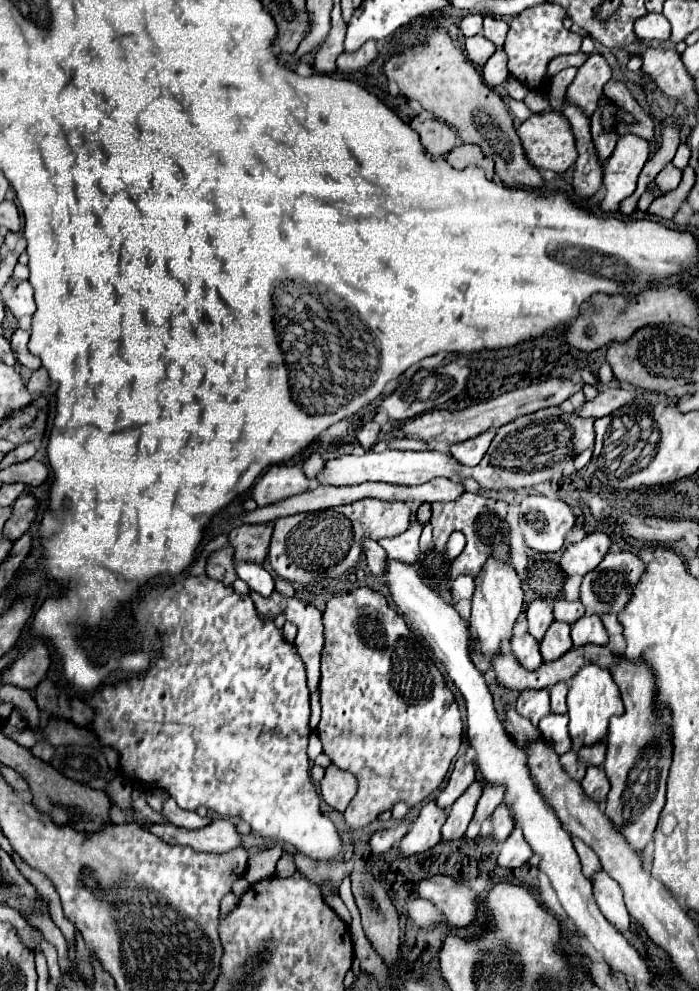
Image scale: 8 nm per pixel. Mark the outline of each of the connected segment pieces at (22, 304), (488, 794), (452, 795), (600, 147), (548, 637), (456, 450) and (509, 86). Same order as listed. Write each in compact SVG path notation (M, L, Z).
M21 281L13 295L7 299L7 307L11 313L19 319L23 315L33 315L35 313L35 301L33 301L33 287L29 281Z
M485 785L483 789L483 795L477 803L477 811L469 823L469 829L465 833L465 839L475 839L479 835L479 829L481 829L481 823L495 811L495 807L503 801L505 797L505 787L503 785Z
M461 755L461 757L457 759L453 771L451 771L451 777L449 777L447 787L445 787L445 789L439 793L439 797L437 797L439 807L443 807L443 809L451 807L451 805L457 801L457 797L461 797L461 795L465 793L465 789L469 787L469 783L475 781L475 777L477 777L475 763L469 761L465 755Z
M601 97L599 107L591 117L591 137L593 137L597 159L599 159L601 165L613 155L613 149L615 149L615 143L617 143L617 133L615 131L605 133L603 127L601 127L601 109L603 109L605 103L607 103L607 97Z
M553 621L551 627L547 629L547 633L541 639L541 655L545 661L553 661L559 659L561 655L565 655L573 643L569 637L569 625L561 623L561 621Z
M489 429L489 431L485 431L485 433L479 433L479 435L473 437L473 439L467 439L467 441L463 441L463 443L451 445L449 453L451 453L451 457L453 457L455 461L459 461L461 465L475 467L475 465L479 465L479 461L481 461L483 455L487 453L493 437L495 437L495 429Z
M513 80L511 82L506 81L506 89L508 94L512 98L516 100L521 100L521 101L523 101L523 99L525 98L525 96L529 91L529 89L527 89L527 87L523 85L523 83L517 80Z

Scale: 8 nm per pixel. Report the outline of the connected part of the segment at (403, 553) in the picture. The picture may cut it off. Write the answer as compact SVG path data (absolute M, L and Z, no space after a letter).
M413 519L409 529L397 537L387 537L379 539L379 545L385 549L387 557L391 559L405 559L405 563L415 563L419 557L419 535L421 535L423 525Z

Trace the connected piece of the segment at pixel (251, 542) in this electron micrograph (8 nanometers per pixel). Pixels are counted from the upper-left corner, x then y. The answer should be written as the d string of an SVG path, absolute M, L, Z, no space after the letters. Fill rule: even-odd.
M271 523L263 525L239 525L231 529L227 535L229 545L235 549L235 563L241 561L255 561L263 563L267 557L267 547L271 541Z

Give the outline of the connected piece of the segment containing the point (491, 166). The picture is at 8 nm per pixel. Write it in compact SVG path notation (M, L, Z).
M459 145L455 147L455 151L451 151L451 155L445 155L447 163L451 163L451 167L455 169L465 169L469 165L477 165L485 171L487 179L493 179L493 173L495 173L495 163L489 161L479 147L475 145Z

